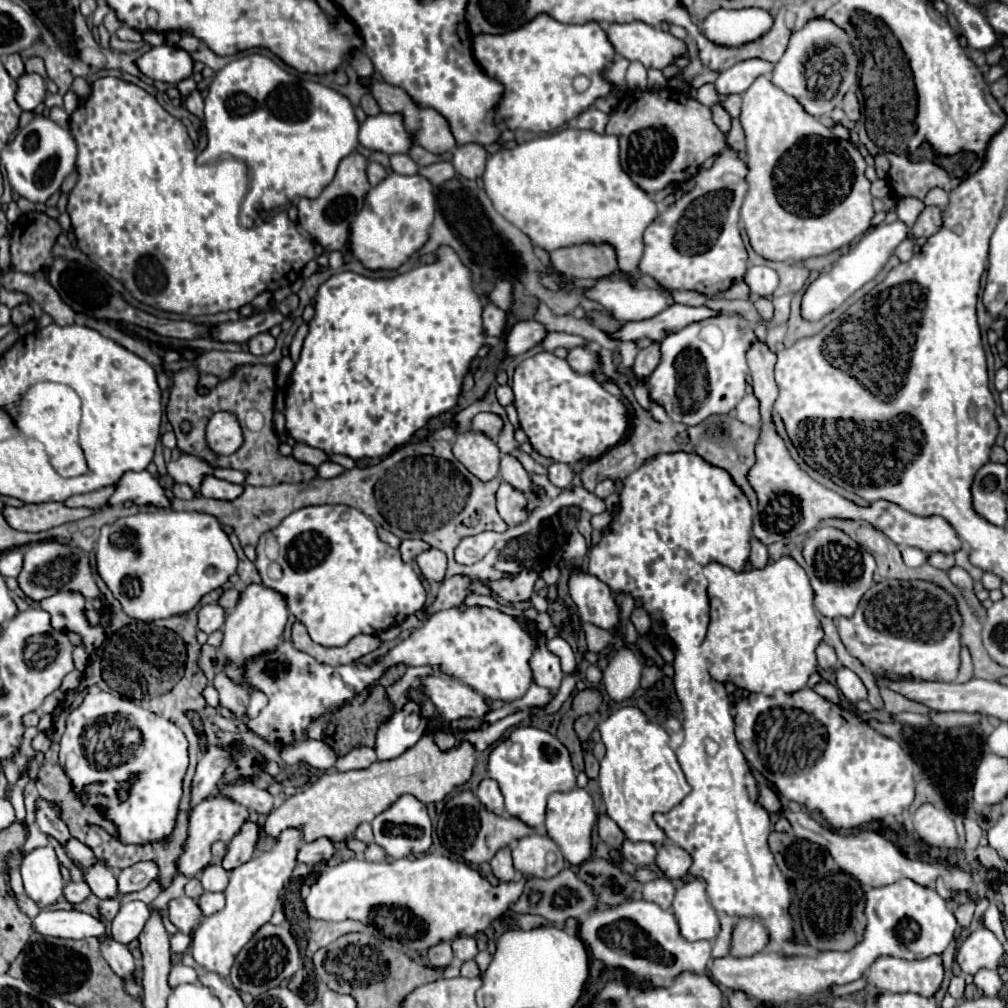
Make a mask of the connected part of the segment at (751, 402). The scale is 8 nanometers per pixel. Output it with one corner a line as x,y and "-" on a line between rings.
752,394
744,396
740,400
740,404
736,406
736,418
742,422
742,424
748,424
748,426
758,426
760,424
760,412
758,412
758,404
756,404
756,398

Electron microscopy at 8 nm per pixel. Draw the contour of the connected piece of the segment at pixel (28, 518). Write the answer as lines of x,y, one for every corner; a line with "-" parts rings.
44,502
44,504
24,504
20,508
4,506
4,520
20,532
42,532
54,526
80,520
92,516
92,508
66,508
60,502

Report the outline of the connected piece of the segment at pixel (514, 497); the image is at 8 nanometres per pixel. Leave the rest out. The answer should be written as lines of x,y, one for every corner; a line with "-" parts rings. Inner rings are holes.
502,482
502,486
498,488
498,494
496,494
496,500
498,500
500,518
508,526
518,526
528,518
526,496
522,492
516,492
510,484

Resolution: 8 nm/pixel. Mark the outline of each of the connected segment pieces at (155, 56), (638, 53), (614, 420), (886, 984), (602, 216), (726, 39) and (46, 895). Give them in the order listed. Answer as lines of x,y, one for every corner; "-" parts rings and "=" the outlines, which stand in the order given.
154,46
140,56
136,64
148,78
168,84
178,84
180,80
190,78
194,68
192,56
178,46
=
644,22
610,24
606,34
618,54
628,60
638,60
646,68
664,70
666,66
674,64
676,58
686,56
688,52
684,40
=
550,352
526,358
512,378
514,406
522,430
528,434
536,452
564,464
594,460
600,452
620,442
628,430
626,406
608,394
592,376
576,374
566,360
=
880,956
868,968
866,976
878,990
914,992
924,998
930,998
942,984
944,966
940,956
930,956
924,960
=
566,128
548,136
534,138
530,142
518,144
510,150
498,150
488,158
482,182
486,196
492,200
496,212
500,212
508,222
520,228
538,248
546,252
574,246
574,244
608,244
614,248
618,270
624,280
638,286
638,280
632,276
638,272
638,262
644,252
642,234
646,226
654,222
658,216
656,202
650,194
638,188
632,178
622,170
618,158
618,138
608,134
596,134
578,128
=
760,8
716,10
704,24
702,32
716,44
740,46
758,40
772,26
772,14
=
44,846
28,852
20,866
20,874
26,894
36,904
48,906
62,896
64,880
52,846

